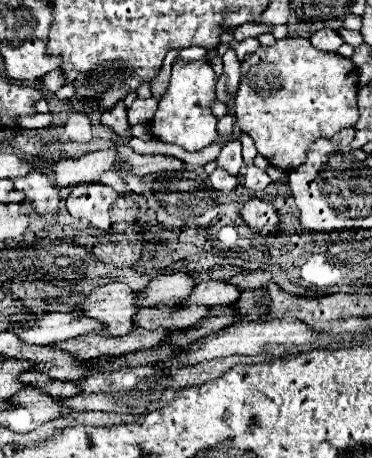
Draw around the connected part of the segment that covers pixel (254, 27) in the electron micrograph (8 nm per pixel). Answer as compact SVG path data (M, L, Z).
M246 23L238 27L233 35L238 41L242 41L246 38L257 38L259 35L264 33L271 33L272 27L267 25L261 25L259 23Z

